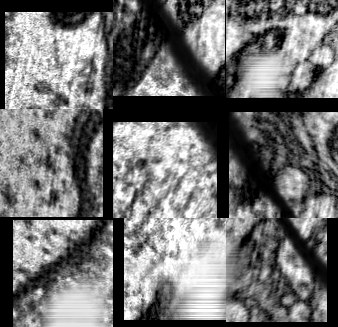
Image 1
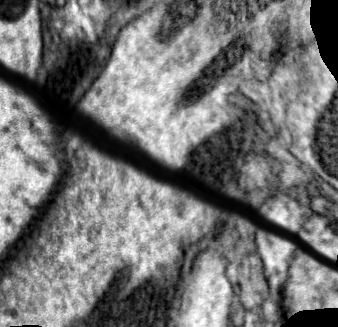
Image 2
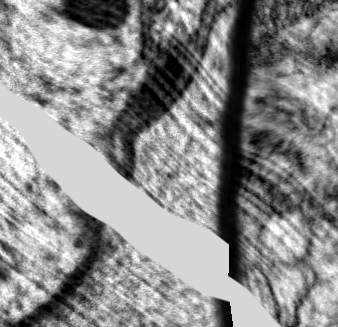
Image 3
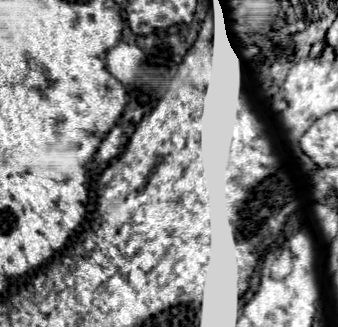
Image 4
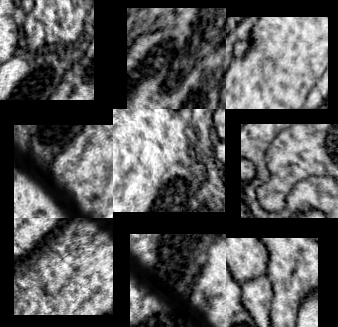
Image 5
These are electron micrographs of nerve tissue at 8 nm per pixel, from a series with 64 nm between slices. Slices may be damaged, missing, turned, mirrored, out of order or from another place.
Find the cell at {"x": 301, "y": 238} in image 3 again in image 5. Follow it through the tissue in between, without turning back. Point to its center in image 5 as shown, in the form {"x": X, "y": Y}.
{"x": 245, "y": 253}

